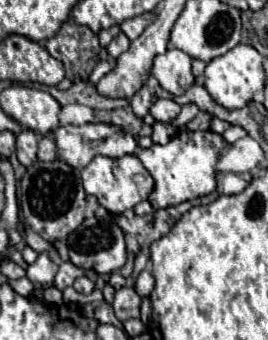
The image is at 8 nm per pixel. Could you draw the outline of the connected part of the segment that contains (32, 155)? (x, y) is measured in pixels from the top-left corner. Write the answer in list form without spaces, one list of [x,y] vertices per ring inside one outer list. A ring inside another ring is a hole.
[[[23,130],[17,136],[17,158],[25,168],[33,166],[33,162],[37,160],[37,142],[37,134],[31,130]]]

